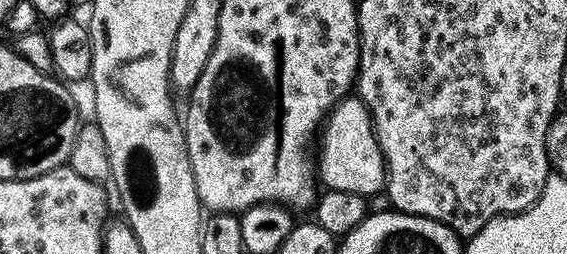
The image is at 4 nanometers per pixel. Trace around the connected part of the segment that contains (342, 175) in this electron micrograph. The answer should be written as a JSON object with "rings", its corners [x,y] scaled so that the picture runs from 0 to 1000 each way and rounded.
{"rings":[[[619,370],[600,390],[582,429],[573,484],[568,492],[570,571],[563,583],[563,693],[570,705],[570,740],[586,756],[614,756],[642,780],[656,780],[677,752],[683,717],[683,634],[675,626],[675,594],[661,539],[661,496],[654,480],[654,441],[631,374]]]}

